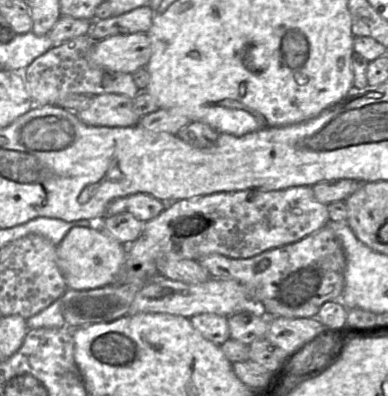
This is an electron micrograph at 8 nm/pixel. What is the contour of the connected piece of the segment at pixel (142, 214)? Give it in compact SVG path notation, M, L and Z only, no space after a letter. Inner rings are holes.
M136 193L112 200L106 208L106 216L130 213L143 223L158 216L165 209L165 204L153 196Z

